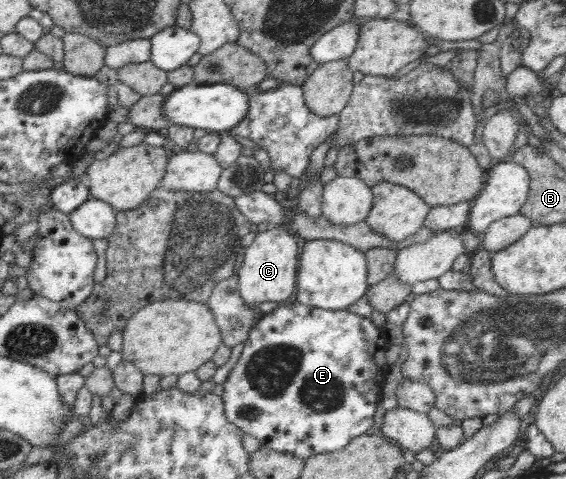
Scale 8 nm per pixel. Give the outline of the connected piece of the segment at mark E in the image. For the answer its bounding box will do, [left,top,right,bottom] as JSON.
[225,301,388,459]

